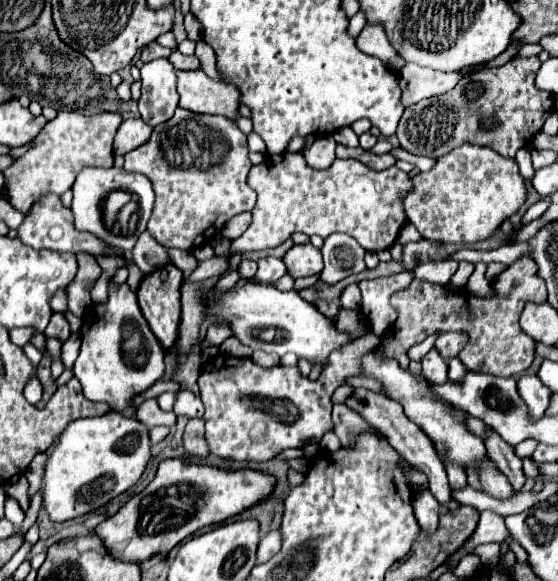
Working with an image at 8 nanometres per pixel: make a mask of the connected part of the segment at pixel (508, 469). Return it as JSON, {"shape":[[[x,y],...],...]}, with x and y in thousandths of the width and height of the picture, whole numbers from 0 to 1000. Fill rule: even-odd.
{"shape":[[[873,738],[873,787],[898,807],[898,814],[912,824],[912,831],[919,835],[919,842],[930,842],[941,835],[941,814],[934,804],[934,790],[919,780],[919,769],[909,766],[891,745],[884,745],[880,738]]]}

